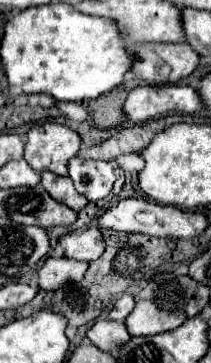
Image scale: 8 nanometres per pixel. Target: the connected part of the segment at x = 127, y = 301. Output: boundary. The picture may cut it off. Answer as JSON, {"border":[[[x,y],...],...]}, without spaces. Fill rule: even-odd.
{"border":[[[124,294],[112,308],[110,318],[112,320],[126,320],[126,316],[134,310],[134,298],[130,294]]]}

